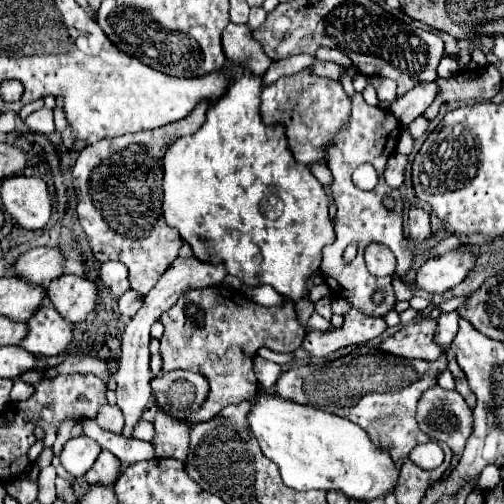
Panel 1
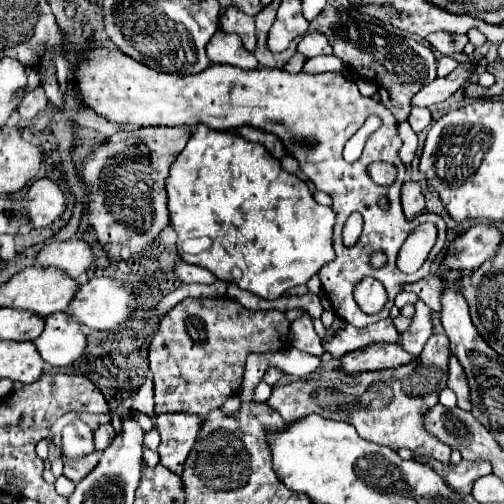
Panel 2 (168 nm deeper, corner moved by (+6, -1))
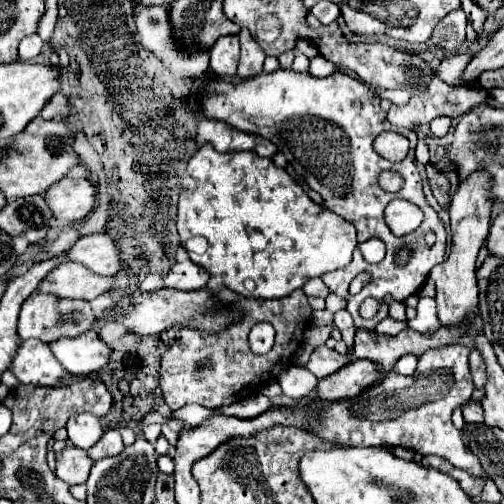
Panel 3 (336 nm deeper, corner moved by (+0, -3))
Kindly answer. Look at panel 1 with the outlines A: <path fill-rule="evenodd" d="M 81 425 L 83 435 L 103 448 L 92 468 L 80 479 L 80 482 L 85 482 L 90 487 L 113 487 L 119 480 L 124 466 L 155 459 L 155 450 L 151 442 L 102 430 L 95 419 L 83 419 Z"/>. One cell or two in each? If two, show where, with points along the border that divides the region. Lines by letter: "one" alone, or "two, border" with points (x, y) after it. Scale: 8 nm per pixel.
A: two, border (103, 449), (109, 450), (124, 465)

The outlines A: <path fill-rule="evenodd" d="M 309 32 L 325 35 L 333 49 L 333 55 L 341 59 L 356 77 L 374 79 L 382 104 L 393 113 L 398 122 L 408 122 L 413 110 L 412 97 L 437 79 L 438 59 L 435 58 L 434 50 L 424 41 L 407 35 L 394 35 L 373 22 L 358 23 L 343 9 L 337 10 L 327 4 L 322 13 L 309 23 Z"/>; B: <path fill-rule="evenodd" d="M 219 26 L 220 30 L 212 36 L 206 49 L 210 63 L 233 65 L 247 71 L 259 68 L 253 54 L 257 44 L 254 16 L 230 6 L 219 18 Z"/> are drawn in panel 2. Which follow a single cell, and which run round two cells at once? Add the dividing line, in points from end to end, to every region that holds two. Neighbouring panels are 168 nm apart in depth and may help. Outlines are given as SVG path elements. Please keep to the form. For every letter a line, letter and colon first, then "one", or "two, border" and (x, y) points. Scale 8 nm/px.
A: one
B: two, border (220, 30), (233, 32), (239, 38), (241, 44), (252, 53)

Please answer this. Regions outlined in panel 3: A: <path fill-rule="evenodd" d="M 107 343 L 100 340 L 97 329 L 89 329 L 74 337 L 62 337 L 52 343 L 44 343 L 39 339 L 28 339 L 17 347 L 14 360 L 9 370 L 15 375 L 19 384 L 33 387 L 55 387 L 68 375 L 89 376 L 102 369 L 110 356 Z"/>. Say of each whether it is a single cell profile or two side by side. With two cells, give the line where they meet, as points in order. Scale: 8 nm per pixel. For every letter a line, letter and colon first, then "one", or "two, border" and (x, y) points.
A: two, border (49, 343), (48, 350), (68, 374)

